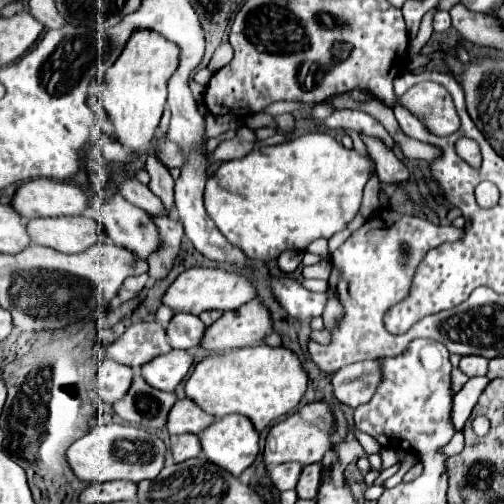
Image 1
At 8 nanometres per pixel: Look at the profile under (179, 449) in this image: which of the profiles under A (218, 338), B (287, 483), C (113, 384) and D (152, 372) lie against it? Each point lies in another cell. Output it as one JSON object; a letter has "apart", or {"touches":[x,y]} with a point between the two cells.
{"A":"apart","B":"apart","C":"apart","D":"apart"}

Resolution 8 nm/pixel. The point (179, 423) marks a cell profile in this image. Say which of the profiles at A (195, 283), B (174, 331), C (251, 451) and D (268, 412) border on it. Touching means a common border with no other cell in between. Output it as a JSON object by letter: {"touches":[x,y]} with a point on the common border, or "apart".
{"A":"apart","B":"apart","C":{"touches":[207,428]},"D":{"touches":[201,407]}}

